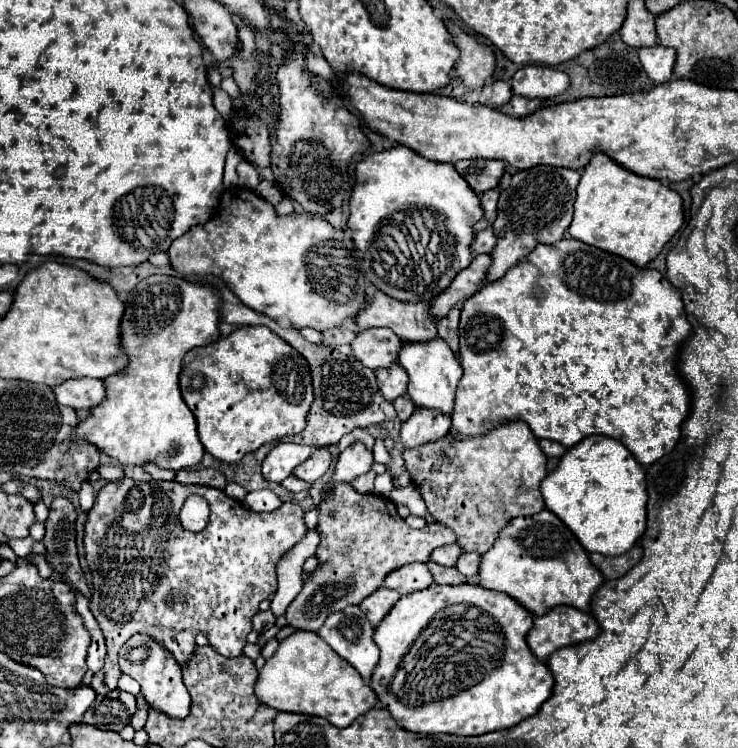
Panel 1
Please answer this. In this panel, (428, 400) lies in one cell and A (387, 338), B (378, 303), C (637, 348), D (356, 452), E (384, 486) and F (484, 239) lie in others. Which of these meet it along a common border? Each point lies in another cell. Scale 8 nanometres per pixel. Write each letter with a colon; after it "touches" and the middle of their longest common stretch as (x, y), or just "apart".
A: touches (400, 351)
B: touches (420, 342)
C: touches (458, 382)
D: apart
E: apart
F: apart

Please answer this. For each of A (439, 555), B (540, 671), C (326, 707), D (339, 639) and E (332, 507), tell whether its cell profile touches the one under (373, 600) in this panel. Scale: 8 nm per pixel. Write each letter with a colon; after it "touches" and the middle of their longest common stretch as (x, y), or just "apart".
A: apart
B: touches (389, 611)
C: apart
D: touches (366, 616)
E: touches (369, 594)

